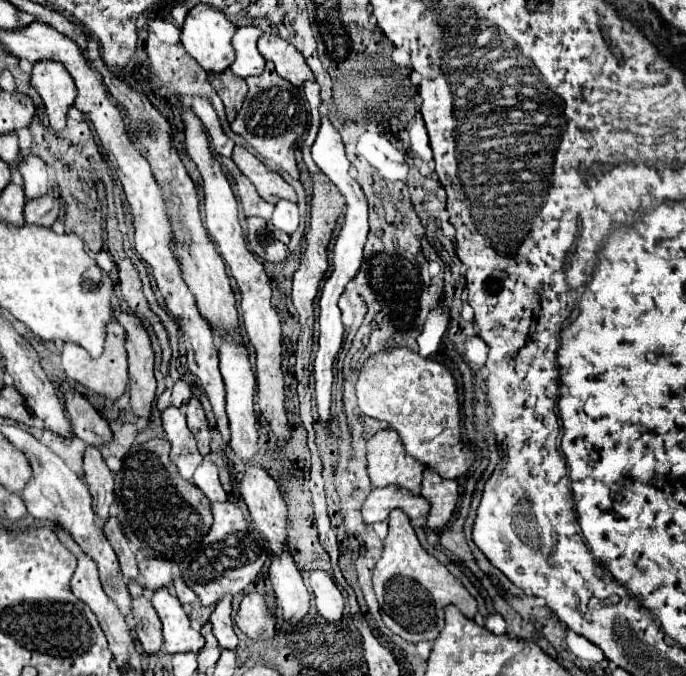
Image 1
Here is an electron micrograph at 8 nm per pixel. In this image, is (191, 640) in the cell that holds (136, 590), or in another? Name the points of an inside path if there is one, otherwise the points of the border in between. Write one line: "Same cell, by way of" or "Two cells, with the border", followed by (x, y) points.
Two cells, with the border (151, 600), (162, 623), (163, 651)

